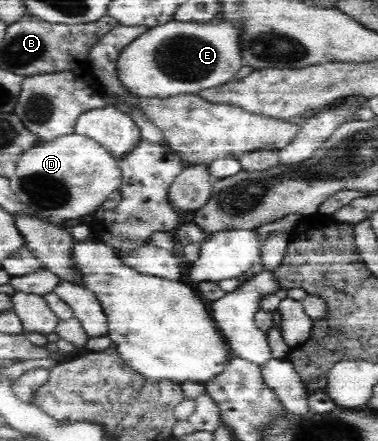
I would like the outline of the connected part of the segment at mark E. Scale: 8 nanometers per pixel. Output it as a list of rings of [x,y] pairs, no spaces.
[[[218,19],[208,21],[208,23],[172,20],[148,28],[120,52],[118,61],[116,61],[119,83],[131,95],[140,98],[165,98],[186,93],[197,94],[198,91],[228,83],[244,65],[242,52],[240,52],[242,32],[242,27],[238,26],[238,23],[222,22]]]

